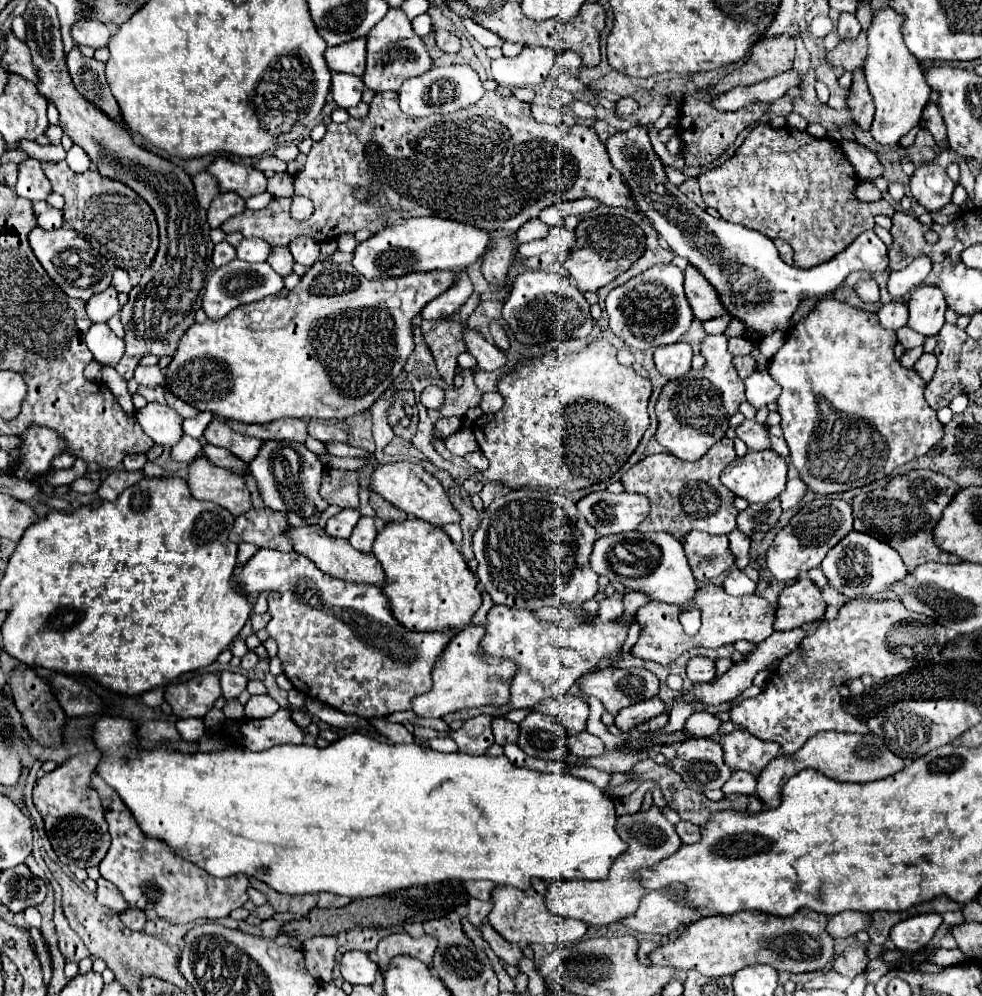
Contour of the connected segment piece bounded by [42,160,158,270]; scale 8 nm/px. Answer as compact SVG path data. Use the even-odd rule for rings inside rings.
M62 160L54 166L42 164L46 178L54 192L66 198L64 218L66 222L86 238L94 250L106 260L116 260L116 268L122 270L144 270L152 264L158 250L158 226L152 208L132 188L122 182L100 176L96 170L74 174Z

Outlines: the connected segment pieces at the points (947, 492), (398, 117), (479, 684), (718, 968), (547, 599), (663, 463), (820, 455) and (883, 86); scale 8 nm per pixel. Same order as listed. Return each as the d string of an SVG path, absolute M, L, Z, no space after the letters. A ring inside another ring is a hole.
M910 470L902 476L892 478L884 488L876 488L864 494L854 496L852 500L852 510L854 510L854 528L856 530L868 530L868 534L874 534L874 538L882 538L882 542L890 542L890 546L894 546L894 550L898 550L898 554L902 556L904 564L908 570L914 570L916 566L924 564L924 562L944 562L944 564L958 564L962 560L958 560L954 554L942 552L932 538L932 526L934 522L938 522L938 518L942 516L942 510L946 508L946 502L950 502L952 494L958 492L958 486L954 486L954 482L950 482L948 478L934 474L930 470Z
M498 90L486 92L484 98L474 106L462 108L454 114L434 114L428 118L406 116L398 104L398 92L378 92L366 118L350 118L344 124L328 124L324 138L314 142L312 150L308 152L306 166L294 176L294 194L312 200L314 212L308 220L298 222L290 216L290 198L272 198L272 202L258 212L246 208L242 214L228 218L222 224L222 230L226 234L242 232L246 238L262 238L270 246L288 246L298 236L310 236L318 242L326 242L334 240L338 234L358 232L362 228L368 228L372 234L376 234L384 228L378 206L390 206L392 210L410 208L412 216L442 216L482 228L486 232L516 232L530 218L538 218L540 210L560 200L594 198L602 204L630 208L632 212L640 214L638 206L634 206L630 186L618 168L612 166L606 146L600 142L594 128L580 124L550 126L536 122L528 102L506 98ZM356 186L368 186L378 202L356 202L352 196Z
M468 626L452 636L448 646L438 656L432 668L432 688L412 698L412 712L422 718L442 718L450 712L462 708L480 708L486 704L502 706L508 702L508 686L510 674L514 674L514 662L506 662L500 658L486 658L482 650L478 650L478 642L482 640L484 628L482 626ZM496 698L496 700L492 700Z
M750 910L706 916L690 924L678 940L658 946L650 954L650 964L676 970L698 970L710 978L728 976L752 964L768 964L786 974L814 972L834 960L834 938L826 932L826 924L826 914L814 910L798 910L794 918L774 918Z
M520 488L520 490L512 490L506 496L494 500L482 516L482 522L478 526L478 530L474 532L474 556L478 560L478 570L476 576L478 580L484 584L486 592L492 596L494 604L502 604L506 602L506 606L518 606L518 608L530 608L530 610L538 610L542 606L582 606L582 602L592 600L594 594L598 592L598 574L590 568L590 554L592 554L592 544L598 538L596 530L586 522L586 518L582 518L582 514L578 514L576 504L572 498L568 498L564 492L558 490L546 490L546 488Z
M722 438L720 442L716 442L700 460L696 462L684 462L672 454L650 454L644 460L640 460L638 464L634 464L626 474L620 476L620 482L624 486L624 492L644 494L650 502L650 514L640 522L638 530L640 532L652 532L652 530L664 530L668 534L672 534L674 538L682 540L682 534L686 534L686 530L702 530L708 534L730 534L736 528L736 516L738 510L734 508L734 498L736 494L732 490L728 490L722 482L720 482L720 472L736 458L734 452L734 442L728 438Z
M832 296L818 298L816 306L786 334L784 346L768 364L770 376L782 386L776 400L782 416L790 462L816 494L846 492L892 474L894 468L924 456L942 438L942 424L924 400L926 382L894 358L896 332L880 326L874 312L854 308Z
M892 6L880 8L868 28L868 56L864 64L864 74L868 80L870 94L874 96L876 114L870 134L878 144L896 144L904 134L908 134L920 122L922 108L930 100L932 88L926 82L924 68L920 60L906 48L902 40L904 14L898 14Z

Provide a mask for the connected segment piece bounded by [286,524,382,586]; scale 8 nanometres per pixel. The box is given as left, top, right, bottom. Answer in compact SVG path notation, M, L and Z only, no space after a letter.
M288 526L286 536L294 544L294 550L308 556L312 562L316 562L318 568L322 568L326 574L334 578L342 578L348 582L366 582L378 586L382 582L382 566L378 564L374 554L364 554L352 548L352 544L344 538L332 538L328 536L320 526Z

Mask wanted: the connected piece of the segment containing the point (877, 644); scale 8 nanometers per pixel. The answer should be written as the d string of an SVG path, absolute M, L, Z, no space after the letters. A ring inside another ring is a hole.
M850 600L838 610L834 620L818 620L816 632L780 660L762 692L730 710L730 722L760 740L778 742L784 754L798 752L804 742L826 730L868 734L866 724L842 710L840 700L834 702L834 698L842 698L838 688L864 674L873 676L875 682L889 680L922 662L932 662L944 646L944 626L922 614L908 612L902 602ZM852 636L856 636L856 642L852 642Z

